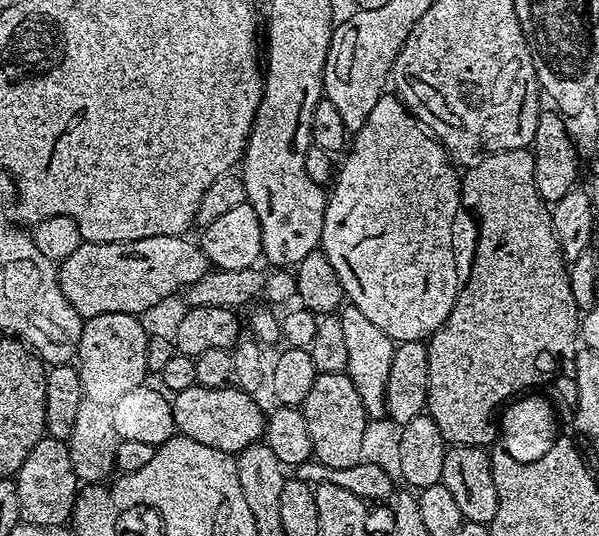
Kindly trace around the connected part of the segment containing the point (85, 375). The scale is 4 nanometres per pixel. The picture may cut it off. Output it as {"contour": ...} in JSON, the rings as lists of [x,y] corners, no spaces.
{"contour":[[[101,313],[84,322],[77,366],[86,398],[113,405],[121,397],[125,397],[129,389],[144,386],[146,379],[143,378],[149,375],[147,367],[149,331],[139,322],[136,316],[129,313]]]}

